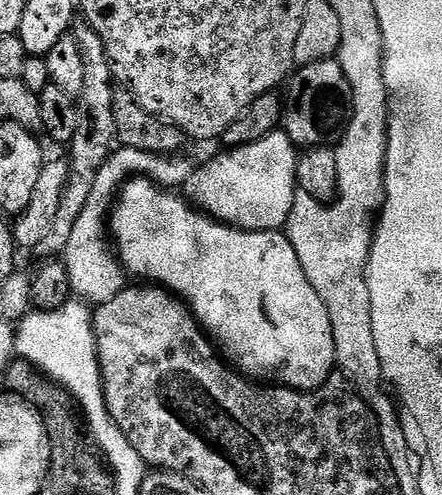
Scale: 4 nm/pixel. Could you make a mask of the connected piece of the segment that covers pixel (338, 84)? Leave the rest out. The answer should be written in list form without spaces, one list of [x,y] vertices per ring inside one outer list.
[[[331,58],[307,63],[291,76],[291,83],[288,99],[286,95],[282,127],[292,142],[300,149],[339,144],[346,128],[352,124],[352,86],[339,61]]]

